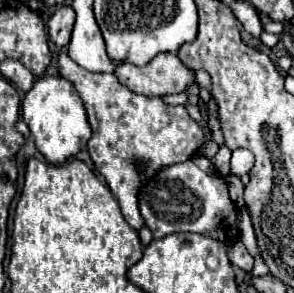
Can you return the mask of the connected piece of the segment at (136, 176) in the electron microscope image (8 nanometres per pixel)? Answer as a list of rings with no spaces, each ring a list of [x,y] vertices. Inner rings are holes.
[[[66,52],[56,56],[56,70],[74,84],[84,102],[92,128],[92,138],[86,148],[96,170],[104,176],[108,188],[118,198],[126,222],[134,230],[140,230],[144,226],[144,218],[138,210],[140,188],[164,170],[164,166],[174,166],[192,158],[192,154],[202,146],[204,130],[188,116],[184,106],[170,106],[162,98],[134,94],[124,88],[114,74],[88,72]]]

